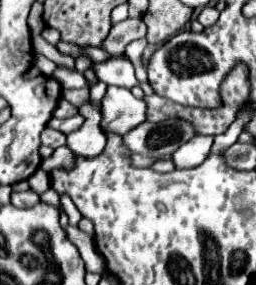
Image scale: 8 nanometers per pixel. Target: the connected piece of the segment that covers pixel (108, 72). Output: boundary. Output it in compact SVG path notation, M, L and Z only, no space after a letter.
M117 57L117 59L105 61L105 63L95 63L93 71L95 71L97 79L107 85L119 85L119 87L127 87L127 89L133 89L135 85L139 85L146 95L155 94L149 82L137 81L133 63L127 57Z

